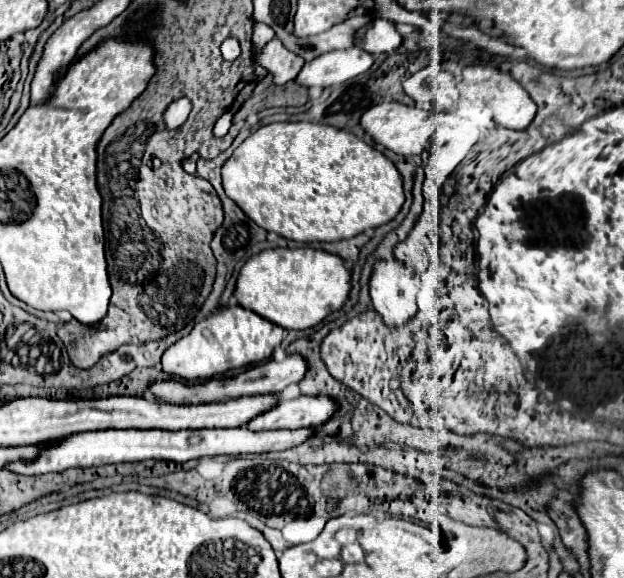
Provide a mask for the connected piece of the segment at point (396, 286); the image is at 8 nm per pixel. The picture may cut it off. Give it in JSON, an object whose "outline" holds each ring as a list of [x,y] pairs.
{"outline":[[[379,261],[373,269],[369,287],[373,309],[387,327],[399,329],[415,317],[417,279],[411,277],[411,271],[401,261]]]}

